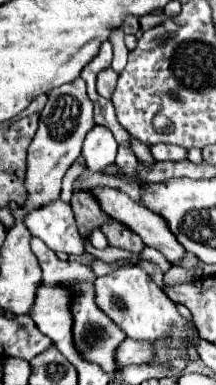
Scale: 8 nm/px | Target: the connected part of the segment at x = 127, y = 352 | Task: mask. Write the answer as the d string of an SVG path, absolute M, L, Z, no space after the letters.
M126 339L118 351L116 351L118 365L130 365L130 363L152 363L156 359L154 355L154 345L152 343L142 343L136 339Z

